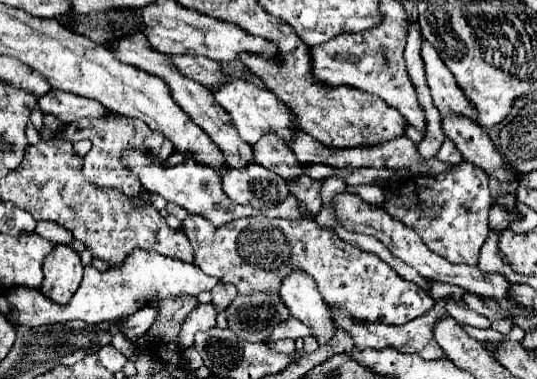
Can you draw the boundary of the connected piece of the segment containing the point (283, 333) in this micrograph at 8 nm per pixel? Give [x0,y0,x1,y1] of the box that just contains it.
[272,317,314,341]

